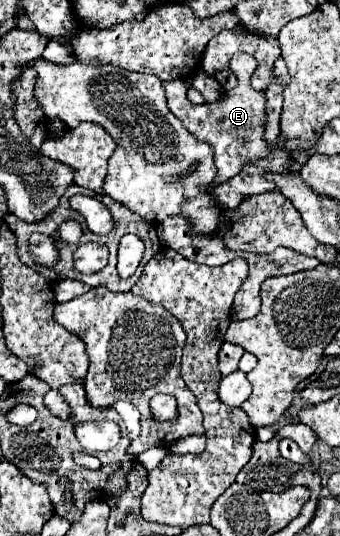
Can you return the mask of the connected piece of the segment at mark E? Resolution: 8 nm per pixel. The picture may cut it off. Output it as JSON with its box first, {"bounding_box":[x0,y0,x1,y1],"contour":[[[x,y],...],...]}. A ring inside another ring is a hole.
{"bounding_box":[163,79,285,193],"contour":[[[173,79],[173,81],[163,81],[163,89],[165,89],[165,97],[167,97],[167,105],[169,111],[185,125],[185,129],[197,137],[197,141],[205,141],[213,147],[215,151],[215,167],[217,167],[217,177],[213,179],[213,183],[209,185],[209,193],[213,193],[211,189],[215,189],[217,185],[229,181],[231,177],[235,177],[237,173],[241,173],[243,165],[261,157],[271,155],[273,151],[285,151],[285,139],[279,135],[273,143],[265,141],[265,125],[267,125],[267,97],[265,91],[257,91],[251,87],[251,79],[239,79],[237,85],[229,91],[225,91],[217,101],[213,103],[203,103],[203,105],[193,105],[187,101],[185,97],[185,85],[181,79]]]}

